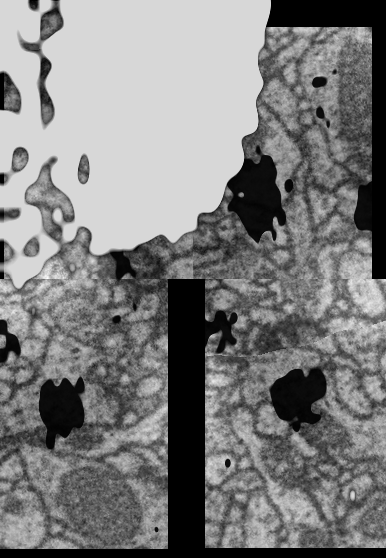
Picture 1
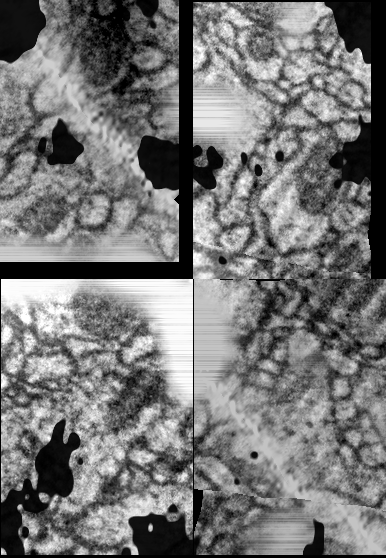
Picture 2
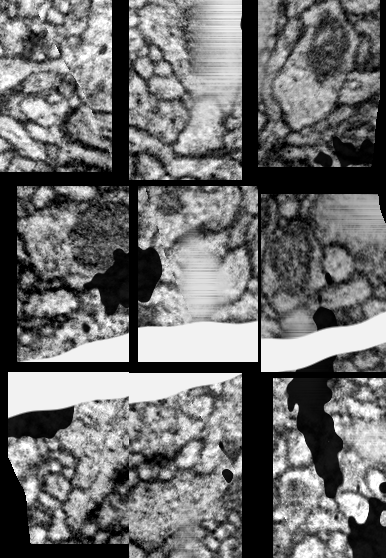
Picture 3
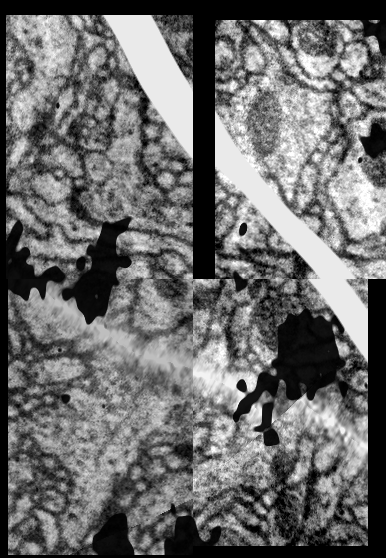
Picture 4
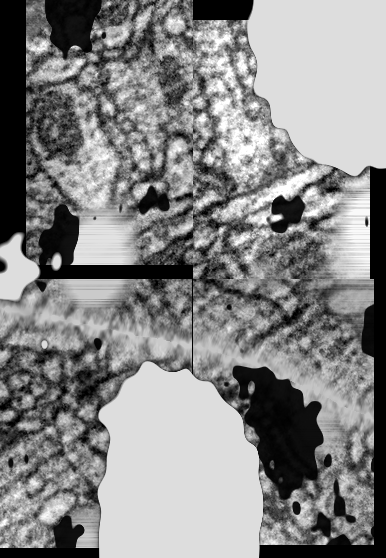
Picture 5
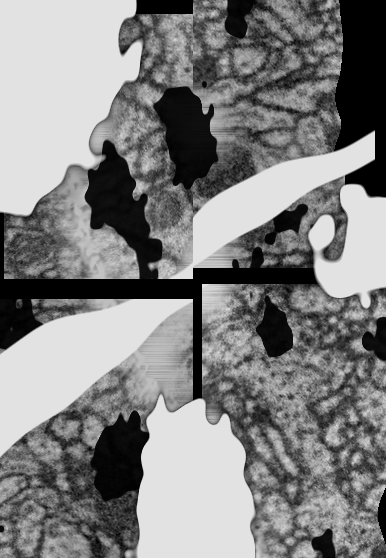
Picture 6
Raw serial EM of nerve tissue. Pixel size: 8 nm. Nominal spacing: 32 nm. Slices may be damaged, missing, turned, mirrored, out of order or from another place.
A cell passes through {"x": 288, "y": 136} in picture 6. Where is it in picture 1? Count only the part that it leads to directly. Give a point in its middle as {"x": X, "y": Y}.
{"x": 127, "y": 463}

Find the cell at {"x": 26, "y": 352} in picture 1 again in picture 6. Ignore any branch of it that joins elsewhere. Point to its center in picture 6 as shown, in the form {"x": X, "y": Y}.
{"x": 152, "y": 45}

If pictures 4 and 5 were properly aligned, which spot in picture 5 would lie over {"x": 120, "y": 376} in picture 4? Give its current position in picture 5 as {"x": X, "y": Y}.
{"x": 301, "y": 320}

